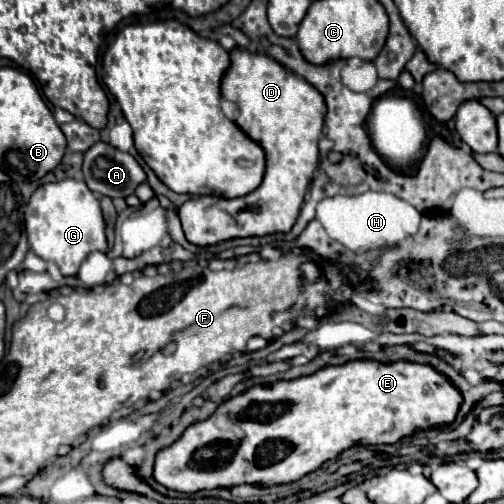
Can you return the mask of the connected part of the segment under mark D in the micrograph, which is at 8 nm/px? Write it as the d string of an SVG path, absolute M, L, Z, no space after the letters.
M232 49L230 69L222 79L222 97L238 105L236 125L264 149L266 173L262 185L240 199L192 197L178 207L182 231L196 247L210 247L238 237L288 233L320 163L318 143L324 137L326 103L306 79L296 77L268 55Z

